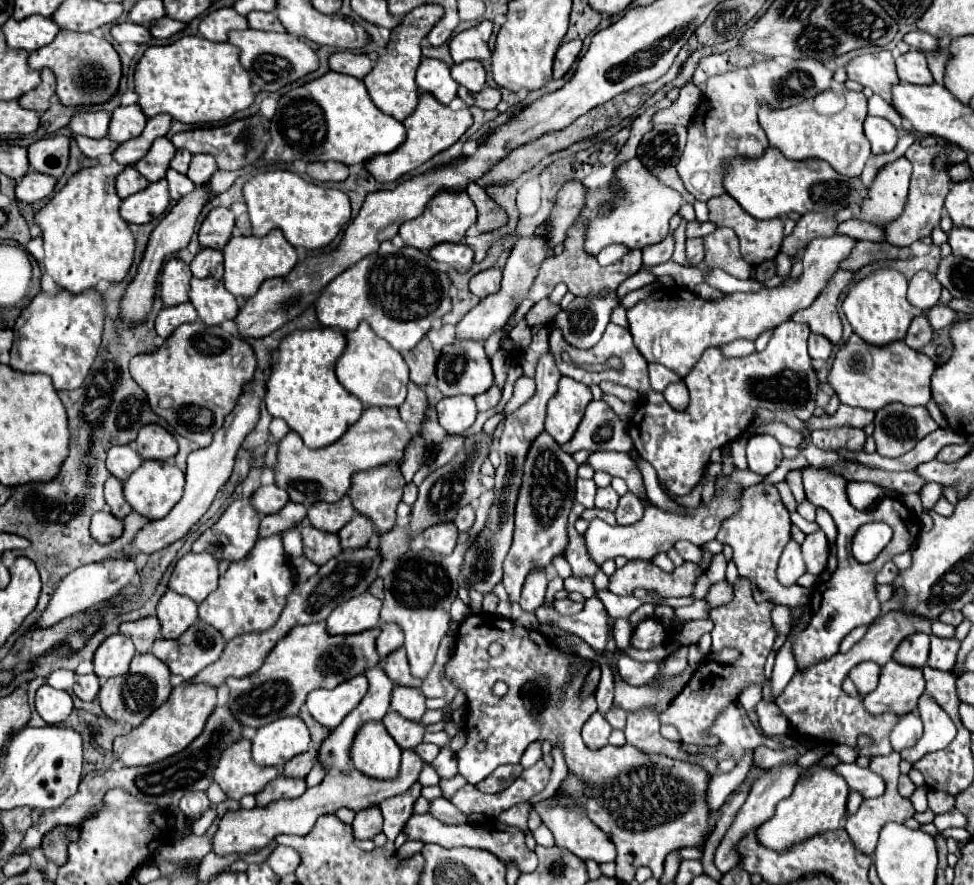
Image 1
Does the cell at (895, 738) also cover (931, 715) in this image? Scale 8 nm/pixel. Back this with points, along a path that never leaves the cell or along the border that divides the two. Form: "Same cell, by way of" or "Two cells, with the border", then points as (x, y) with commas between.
Two cells, with the border (900, 753), (902, 750), (915, 746), (916, 742), (920, 740), (921, 735), (923, 734), (921, 718), (917, 711)

